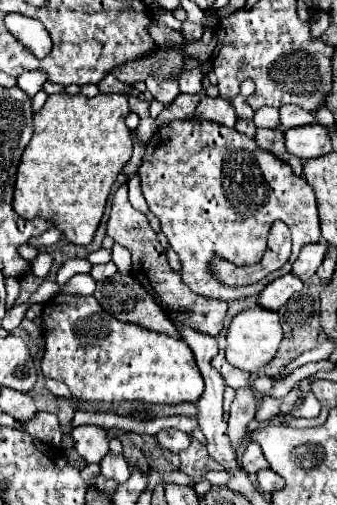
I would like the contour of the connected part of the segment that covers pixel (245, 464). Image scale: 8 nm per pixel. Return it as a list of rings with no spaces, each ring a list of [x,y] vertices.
[[[248,443],[246,451],[244,451],[244,457],[242,457],[242,469],[246,473],[258,473],[260,469],[266,469],[268,467],[268,461],[260,449],[258,443]]]

